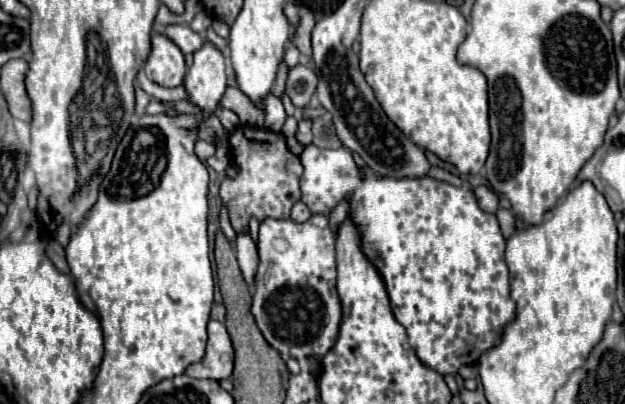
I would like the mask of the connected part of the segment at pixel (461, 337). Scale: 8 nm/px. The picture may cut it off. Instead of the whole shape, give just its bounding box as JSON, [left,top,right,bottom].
[300,144,516,374]

